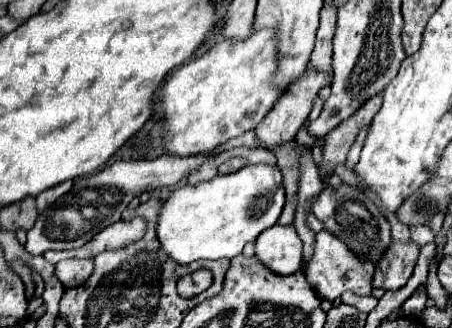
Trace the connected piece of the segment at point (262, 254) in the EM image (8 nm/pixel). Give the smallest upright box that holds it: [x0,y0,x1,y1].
[254,225,302,275]

